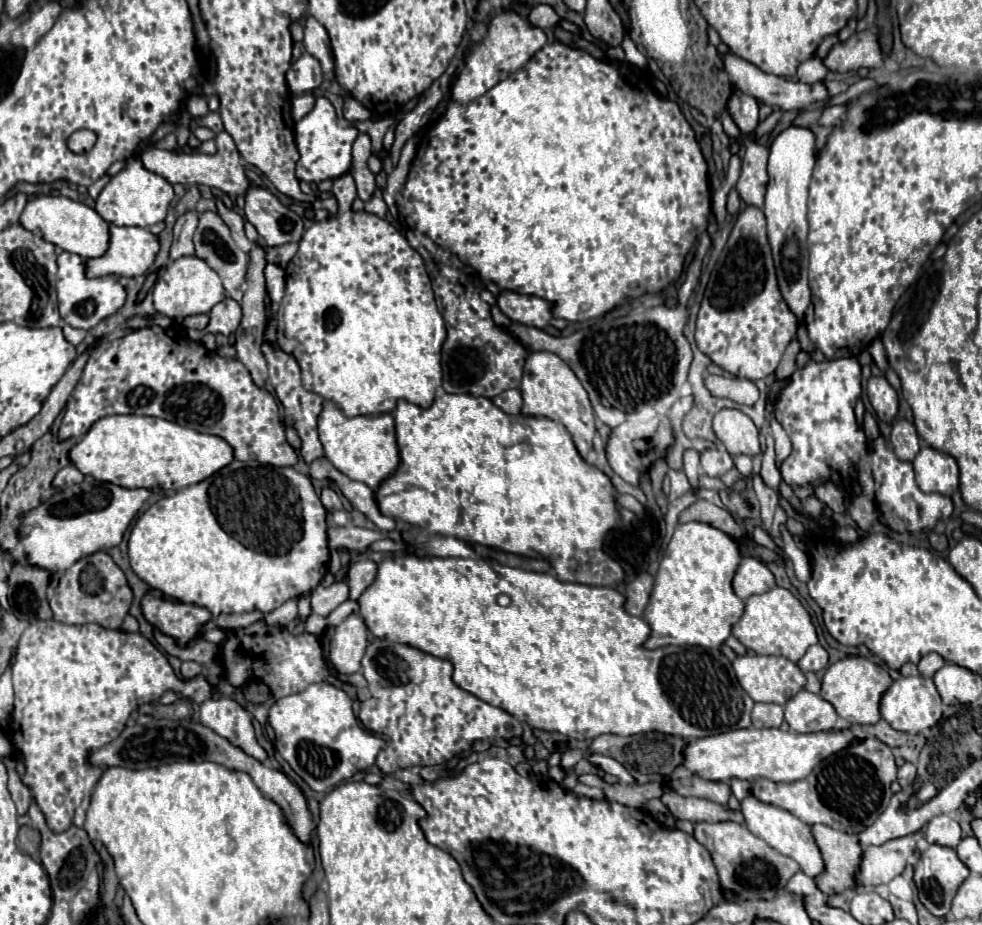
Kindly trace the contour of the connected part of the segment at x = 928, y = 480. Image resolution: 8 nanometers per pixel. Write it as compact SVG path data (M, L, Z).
M922 446L912 462L916 484L922 492L938 492L952 496L958 488L958 464L952 456L940 454L930 446Z

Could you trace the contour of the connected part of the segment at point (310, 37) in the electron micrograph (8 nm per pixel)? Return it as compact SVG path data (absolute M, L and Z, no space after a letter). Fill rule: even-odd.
M312 16L304 18L304 48L308 54L316 56L324 68L328 80L332 80L332 48L326 28Z

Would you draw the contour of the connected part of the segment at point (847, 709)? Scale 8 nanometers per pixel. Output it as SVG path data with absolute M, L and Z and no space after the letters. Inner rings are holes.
M846 656L826 668L820 696L828 700L848 724L876 724L880 720L880 696L888 684L892 684L892 678L884 668L860 656Z

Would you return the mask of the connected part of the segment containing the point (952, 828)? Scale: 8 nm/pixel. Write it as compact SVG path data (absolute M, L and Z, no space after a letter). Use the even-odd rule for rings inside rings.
M946 814L934 816L924 830L924 838L928 840L928 844L940 844L940 846L950 846L950 848L956 848L956 844L962 838L960 834L962 832L960 832L958 822Z

